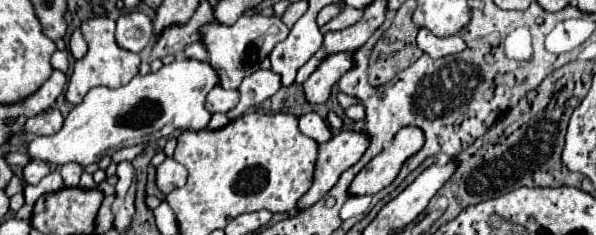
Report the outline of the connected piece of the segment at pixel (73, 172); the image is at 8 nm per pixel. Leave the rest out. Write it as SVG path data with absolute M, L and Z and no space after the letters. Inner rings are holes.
M65 164L59 168L65 186L79 186L79 176L83 174L83 168L79 164Z

